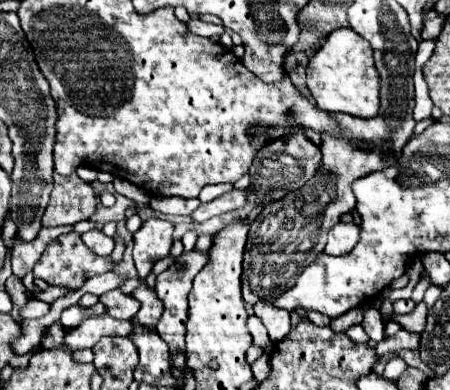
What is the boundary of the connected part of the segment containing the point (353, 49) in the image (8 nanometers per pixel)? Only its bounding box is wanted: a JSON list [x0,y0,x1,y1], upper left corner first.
[307,27,379,119]

